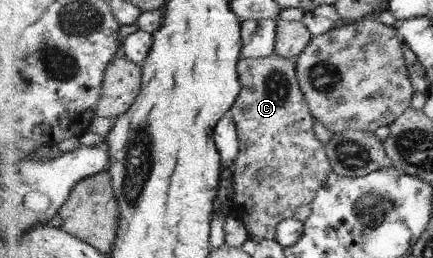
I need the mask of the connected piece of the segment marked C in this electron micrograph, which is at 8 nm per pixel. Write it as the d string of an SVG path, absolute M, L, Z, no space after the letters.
M276 54L263 58L242 58L242 91L237 104L232 108L241 139L240 157L234 163L234 186L238 193L238 210L253 237L274 240L277 228L290 218L298 217L333 172L333 165L323 144L312 129L315 120L310 113L299 86L295 70L295 60L282 59Z

